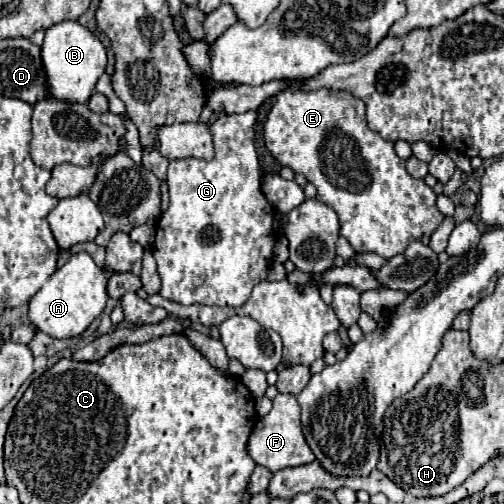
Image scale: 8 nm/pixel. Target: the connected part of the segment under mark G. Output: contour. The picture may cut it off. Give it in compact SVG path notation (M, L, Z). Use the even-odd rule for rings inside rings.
M248 110L242 114L226 114L210 124L214 140L214 158L208 160L172 160L168 168L170 206L162 214L152 256L158 264L162 280L160 296L178 304L206 304L206 306L240 306L252 294L252 288L266 280L268 264L272 260L274 210L260 190L263 170L254 146L254 124L258 112Z

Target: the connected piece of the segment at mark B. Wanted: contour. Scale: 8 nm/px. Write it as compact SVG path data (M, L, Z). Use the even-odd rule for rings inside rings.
M60 22L46 30L46 38L40 46L42 68L46 74L46 96L60 102L88 102L98 78L106 70L106 48L102 42L78 22Z

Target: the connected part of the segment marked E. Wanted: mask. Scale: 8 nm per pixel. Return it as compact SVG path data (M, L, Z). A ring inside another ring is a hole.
M300 86L286 88L276 96L276 104L266 118L264 140L270 154L282 166L302 172L306 180L316 186L316 198L334 208L340 220L340 236L346 238L356 252L374 252L392 258L420 236L430 236L444 220L444 214L436 208L434 190L428 188L424 180L416 180L406 172L406 164L396 156L394 144L368 128L366 104L348 92L328 88L306 92Z

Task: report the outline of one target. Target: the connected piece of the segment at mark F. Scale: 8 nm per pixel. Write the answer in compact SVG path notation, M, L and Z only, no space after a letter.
M278 394L274 398L274 406L272 410L260 418L248 438L248 456L268 468L270 472L278 472L284 468L294 468L294 466L304 466L316 460L314 452L310 450L310 446L306 444L304 436L302 436L302 428L300 428L300 406L296 402L296 396L292 394Z

